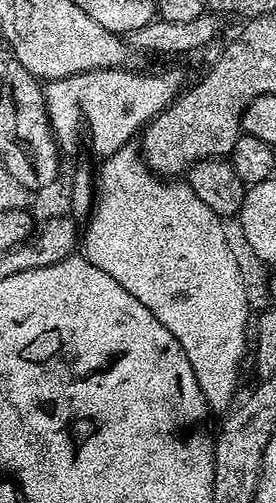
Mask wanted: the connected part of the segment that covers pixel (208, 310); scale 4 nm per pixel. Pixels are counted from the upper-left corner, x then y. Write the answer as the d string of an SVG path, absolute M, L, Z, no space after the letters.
M129 143L123 145L117 153L112 153L109 157L103 158L104 165L98 169L98 200L94 205L94 212L87 222L88 230L82 233L82 256L89 265L99 267L101 271L106 271L106 275L110 275L110 279L115 279L121 287L126 287L126 291L130 291L130 295L134 295L134 299L138 299L138 303L145 305L152 314L158 318L158 323L162 323L162 327L166 327L166 331L170 331L170 335L174 335L174 339L178 339L178 343L182 343L182 351L186 351L186 359L190 359L190 367L194 367L194 375L198 379L198 387L202 387L202 395L206 399L209 410L213 414L223 414L225 411L233 408L236 397L236 384L240 381L240 360L244 357L244 344L250 341L250 317L248 321L248 289L244 286L244 273L240 270L240 261L236 258L236 253L232 250L232 245L228 242L228 233L224 230L225 222L214 211L210 211L210 207L206 207L206 203L202 203L202 199L198 199L198 195L194 195L194 191L180 179L165 179L158 173L152 172L145 163L141 150L135 149L135 144Z

